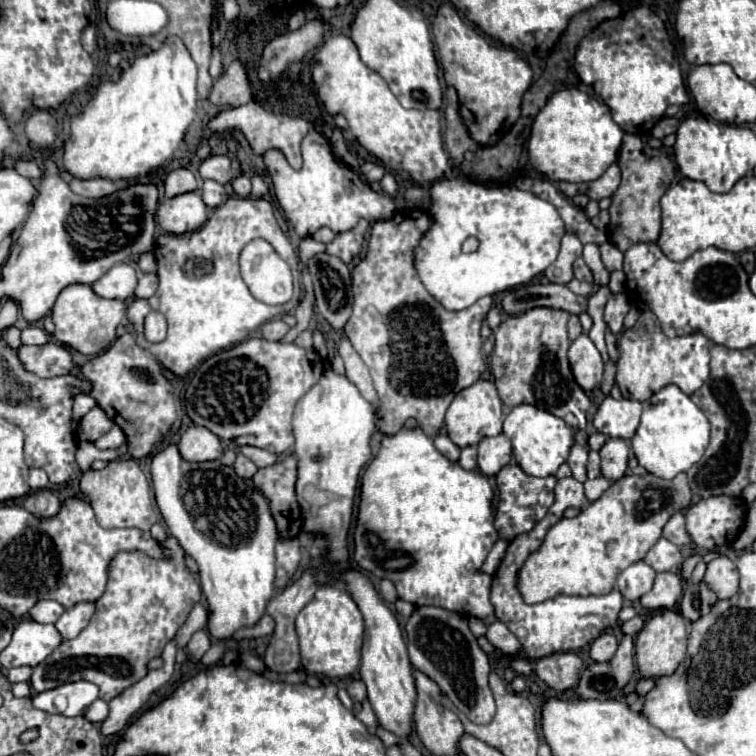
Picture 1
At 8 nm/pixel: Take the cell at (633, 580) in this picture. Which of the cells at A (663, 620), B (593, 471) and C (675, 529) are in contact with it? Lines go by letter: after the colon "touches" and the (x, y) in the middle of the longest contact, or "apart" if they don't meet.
A: apart
B: apart
C: apart

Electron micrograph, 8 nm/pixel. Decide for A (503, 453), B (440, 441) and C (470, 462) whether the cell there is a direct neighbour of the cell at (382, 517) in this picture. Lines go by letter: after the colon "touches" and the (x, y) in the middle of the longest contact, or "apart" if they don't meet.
A: touches (481, 473)
B: touches (442, 453)
C: touches (464, 468)

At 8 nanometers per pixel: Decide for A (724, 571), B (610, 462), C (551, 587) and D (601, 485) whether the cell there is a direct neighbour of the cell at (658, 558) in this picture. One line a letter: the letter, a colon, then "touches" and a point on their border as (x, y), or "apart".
A: apart
B: apart
C: touches (651, 547)
D: apart

